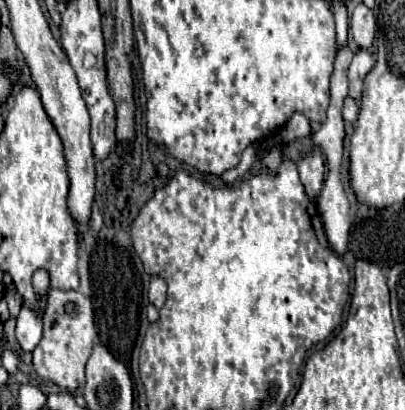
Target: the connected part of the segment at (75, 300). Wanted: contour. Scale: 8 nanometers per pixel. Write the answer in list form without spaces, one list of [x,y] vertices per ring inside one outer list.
[[[51,289],[43,317],[43,339],[33,351],[33,367],[39,377],[53,381],[61,389],[75,393],[85,385],[85,363],[97,341],[91,299],[79,291]]]

